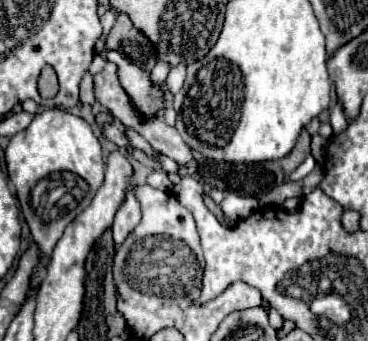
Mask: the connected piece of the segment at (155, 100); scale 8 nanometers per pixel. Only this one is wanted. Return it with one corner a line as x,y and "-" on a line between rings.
108,51
108,59
116,63
118,81
122,89
126,89
126,95
130,97
134,109
144,117
160,119
160,111
164,109
166,99
162,87
150,79
150,73
126,61
126,57
122,57
118,51

